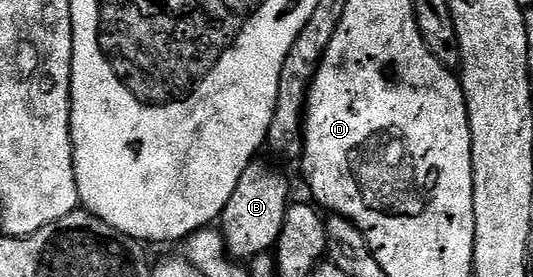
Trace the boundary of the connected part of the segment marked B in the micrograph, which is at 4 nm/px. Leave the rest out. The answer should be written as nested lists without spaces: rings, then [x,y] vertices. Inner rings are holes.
[[[261,161],[251,162],[241,173],[236,190],[223,209],[219,227],[227,252],[232,258],[245,261],[247,257],[272,250],[279,241],[281,227],[284,226],[289,198],[289,185],[286,179],[271,166]]]

